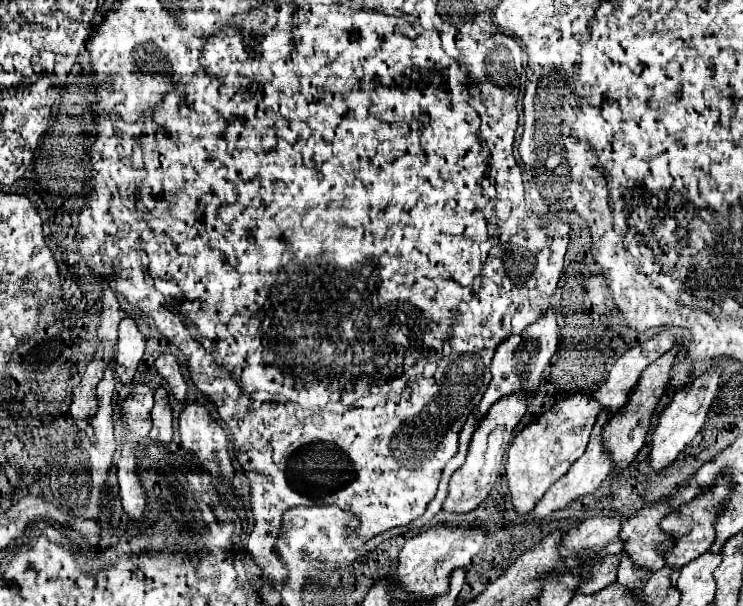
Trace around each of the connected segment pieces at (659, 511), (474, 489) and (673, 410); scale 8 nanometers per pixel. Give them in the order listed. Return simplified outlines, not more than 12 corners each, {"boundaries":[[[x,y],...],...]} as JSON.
{"boundaries":[[[694,479],[670,503],[644,507],[622,525],[624,553],[636,569],[664,567],[676,539],[660,531],[668,513],[698,495]],[[508,395],[480,421],[442,511],[490,495],[528,401]],[[720,367],[692,381],[660,413],[650,467],[660,475],[696,437]]]}

